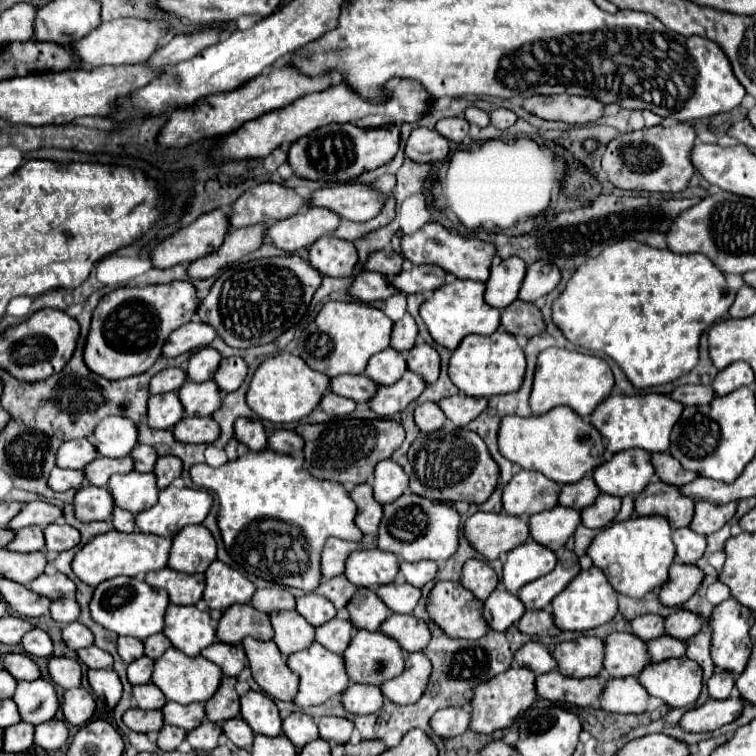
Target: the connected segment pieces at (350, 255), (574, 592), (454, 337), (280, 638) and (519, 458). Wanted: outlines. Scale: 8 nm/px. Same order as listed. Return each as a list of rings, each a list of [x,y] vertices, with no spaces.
[[[323,235],[307,247],[309,263],[321,275],[349,277],[357,263],[357,251],[351,241],[337,239],[335,235]]]
[[[591,567],[587,571],[581,571],[553,601],[551,601],[551,613],[553,623],[561,631],[587,631],[593,627],[599,627],[607,621],[611,621],[617,615],[617,597],[605,581],[605,575],[601,575],[601,569]]]
[[[457,279],[449,285],[441,285],[439,289],[435,289],[433,295],[427,301],[423,301],[419,307],[419,315],[427,325],[427,331],[431,333],[433,341],[453,351],[461,343],[461,337],[465,335],[495,333],[499,327],[501,311],[485,305],[483,293],[485,293],[485,285],[473,279]]]
[[[271,611],[269,619],[275,631],[273,641],[281,653],[291,655],[313,643],[315,627],[297,615],[297,611]]]
[[[555,407],[539,417],[503,417],[497,433],[499,453],[511,463],[521,465],[523,469],[533,469],[553,479],[559,485],[575,483],[589,475],[597,465],[605,461],[603,437],[593,429],[587,419],[577,417],[569,407]]]

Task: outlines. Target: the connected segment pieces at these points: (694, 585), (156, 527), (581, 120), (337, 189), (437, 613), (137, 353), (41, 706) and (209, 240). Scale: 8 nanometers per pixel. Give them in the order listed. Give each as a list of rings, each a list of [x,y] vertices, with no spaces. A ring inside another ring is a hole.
[[[673,563],[669,567],[669,579],[659,589],[659,601],[665,607],[681,607],[689,601],[703,581],[701,571],[695,565]]]
[[[169,485],[159,491],[159,501],[155,507],[135,515],[135,525],[141,533],[153,533],[161,537],[173,537],[185,525],[201,523],[209,509],[213,497],[199,489],[177,489]]]
[[[535,95],[523,103],[523,107],[549,121],[563,121],[569,125],[587,125],[603,117],[605,105],[593,97],[577,95]]]
[[[339,183],[333,187],[323,187],[311,193],[309,205],[323,207],[337,213],[341,219],[347,221],[369,221],[379,215],[383,207],[385,195],[373,191],[367,185],[355,183]]]
[[[459,581],[437,583],[425,605],[429,619],[453,639],[479,639],[487,633],[481,625],[481,603]]]
[[[173,281],[167,285],[133,285],[107,293],[97,305],[87,333],[83,361],[99,377],[125,379],[145,373],[161,355],[161,345],[169,333],[189,323],[197,309],[193,285],[189,281]]]
[[[35,679],[35,681],[19,681],[13,693],[13,701],[19,707],[21,721],[39,725],[53,719],[59,709],[59,701],[51,681]]]
[[[219,209],[201,215],[191,225],[171,233],[151,251],[149,257],[153,267],[167,269],[173,265],[187,265],[197,257],[205,257],[205,253],[211,253],[217,245],[221,245],[227,227],[225,213]]]

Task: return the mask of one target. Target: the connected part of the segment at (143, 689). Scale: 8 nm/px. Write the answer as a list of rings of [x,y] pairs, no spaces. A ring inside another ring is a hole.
[[[145,683],[145,685],[135,685],[133,687],[133,699],[137,701],[139,709],[161,709],[161,705],[167,703],[165,695],[153,685],[153,683]]]

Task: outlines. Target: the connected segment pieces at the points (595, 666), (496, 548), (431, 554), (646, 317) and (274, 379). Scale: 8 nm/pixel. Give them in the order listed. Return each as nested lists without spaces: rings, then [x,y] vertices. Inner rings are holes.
[[[581,635],[573,641],[555,645],[551,655],[557,663],[557,671],[565,677],[595,677],[601,671],[603,641],[597,637]]]
[[[479,511],[465,521],[463,531],[471,547],[487,561],[497,559],[501,553],[507,553],[529,539],[527,521],[505,513]]]
[[[403,493],[397,501],[383,505],[377,533],[377,547],[403,561],[447,561],[459,547],[459,513],[453,503],[433,503],[413,493]]]
[[[617,241],[575,269],[551,311],[553,323],[573,345],[603,351],[623,369],[635,389],[647,389],[675,381],[697,365],[701,333],[719,321],[733,301],[735,291],[727,287],[725,275],[707,257],[653,249],[639,241]]]
[[[279,353],[275,357],[265,359],[257,371],[251,377],[249,389],[247,389],[247,405],[253,413],[257,413],[261,419],[267,419],[271,423],[283,425],[299,421],[301,417],[309,415],[321,401],[323,393],[329,389],[329,377],[323,373],[317,373],[301,361],[301,357]]]

